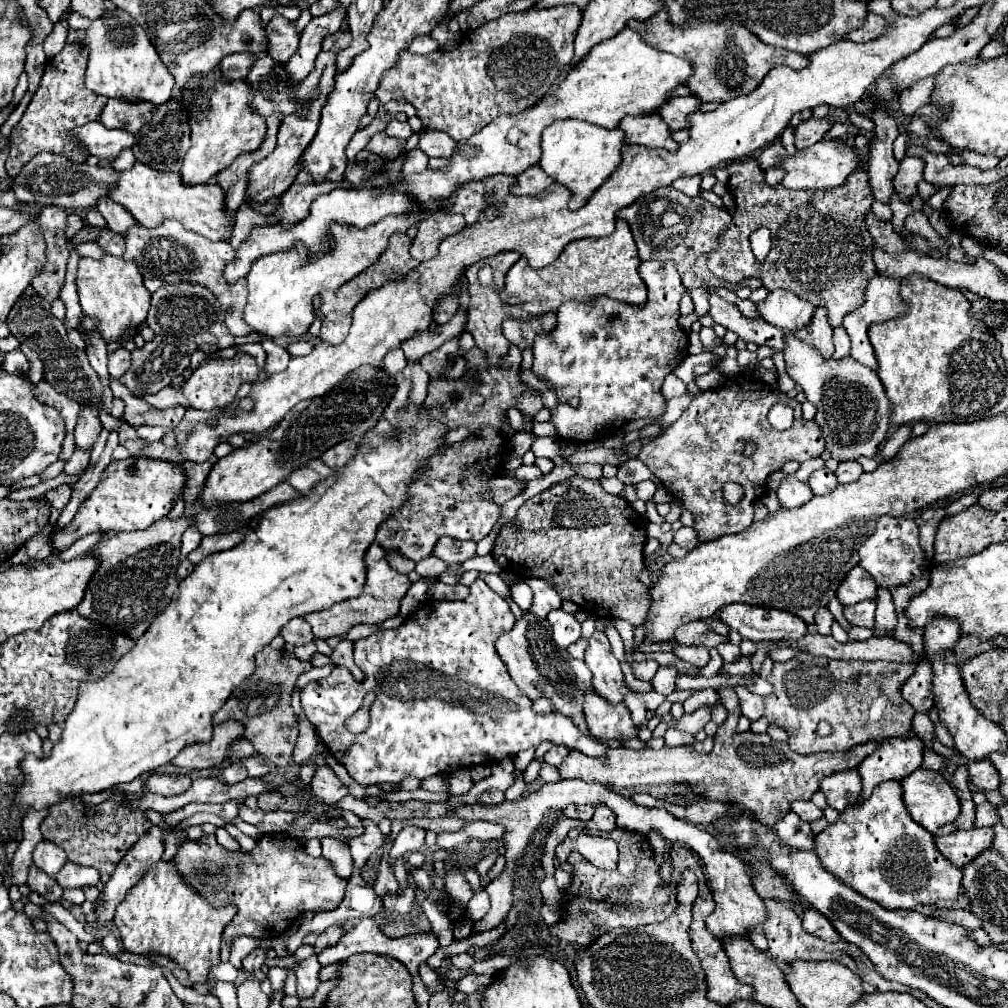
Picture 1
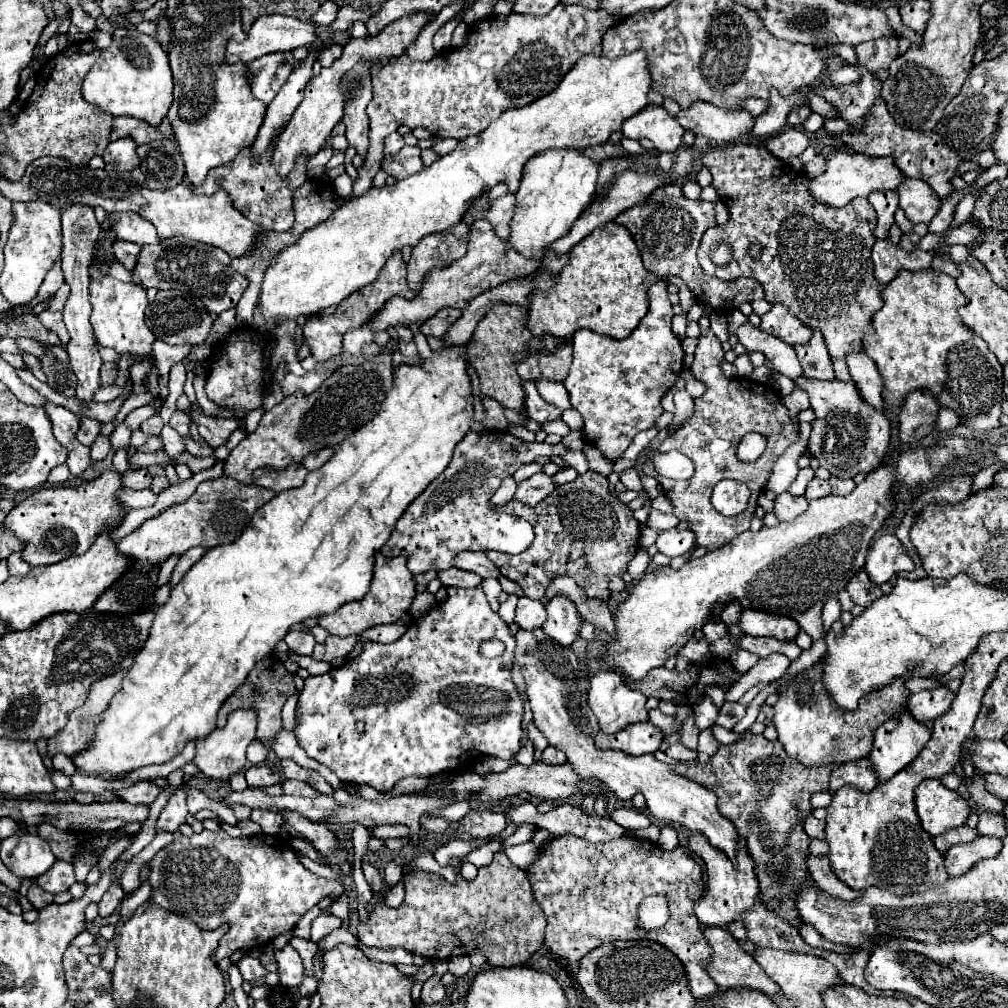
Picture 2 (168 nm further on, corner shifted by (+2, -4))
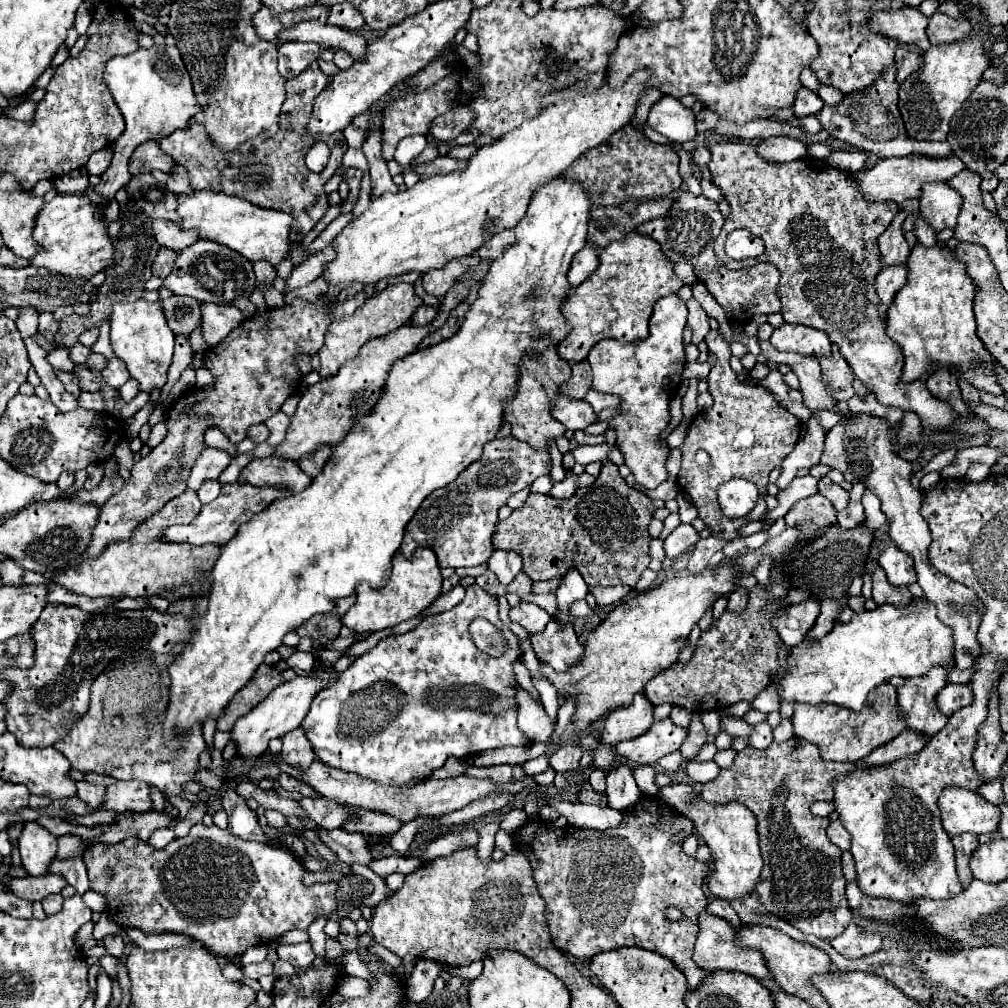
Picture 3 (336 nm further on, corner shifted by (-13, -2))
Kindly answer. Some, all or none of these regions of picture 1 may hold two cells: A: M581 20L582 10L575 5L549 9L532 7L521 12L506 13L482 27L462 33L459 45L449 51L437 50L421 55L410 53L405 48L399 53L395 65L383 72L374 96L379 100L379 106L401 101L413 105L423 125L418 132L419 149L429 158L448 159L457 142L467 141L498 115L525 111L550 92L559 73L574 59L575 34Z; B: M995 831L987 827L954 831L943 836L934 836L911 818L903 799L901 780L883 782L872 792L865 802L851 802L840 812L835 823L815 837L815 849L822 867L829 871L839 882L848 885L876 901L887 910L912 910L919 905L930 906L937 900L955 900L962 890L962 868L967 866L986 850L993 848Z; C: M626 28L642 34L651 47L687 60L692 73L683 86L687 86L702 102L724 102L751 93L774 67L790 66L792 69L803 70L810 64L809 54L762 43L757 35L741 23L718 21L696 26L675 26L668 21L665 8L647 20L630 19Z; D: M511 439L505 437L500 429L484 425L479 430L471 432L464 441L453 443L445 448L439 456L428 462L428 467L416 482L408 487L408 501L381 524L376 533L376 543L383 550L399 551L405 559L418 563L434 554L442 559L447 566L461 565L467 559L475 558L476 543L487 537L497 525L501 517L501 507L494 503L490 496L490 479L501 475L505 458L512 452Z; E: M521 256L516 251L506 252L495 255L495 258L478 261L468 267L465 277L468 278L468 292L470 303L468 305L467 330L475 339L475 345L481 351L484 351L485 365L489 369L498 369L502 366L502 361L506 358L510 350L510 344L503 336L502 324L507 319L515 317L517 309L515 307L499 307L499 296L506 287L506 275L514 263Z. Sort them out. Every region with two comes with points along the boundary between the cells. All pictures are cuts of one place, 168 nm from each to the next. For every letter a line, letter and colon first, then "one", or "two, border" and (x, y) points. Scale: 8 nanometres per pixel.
A: two, border (423, 128), (434, 128), (444, 131), (456, 142)
B: two, border (935, 836), (934, 843), (936, 848), (948, 861), (961, 869)
C: one
D: two, border (475, 543), (470, 540), (443, 537), (433, 548), (433, 553)
E: one

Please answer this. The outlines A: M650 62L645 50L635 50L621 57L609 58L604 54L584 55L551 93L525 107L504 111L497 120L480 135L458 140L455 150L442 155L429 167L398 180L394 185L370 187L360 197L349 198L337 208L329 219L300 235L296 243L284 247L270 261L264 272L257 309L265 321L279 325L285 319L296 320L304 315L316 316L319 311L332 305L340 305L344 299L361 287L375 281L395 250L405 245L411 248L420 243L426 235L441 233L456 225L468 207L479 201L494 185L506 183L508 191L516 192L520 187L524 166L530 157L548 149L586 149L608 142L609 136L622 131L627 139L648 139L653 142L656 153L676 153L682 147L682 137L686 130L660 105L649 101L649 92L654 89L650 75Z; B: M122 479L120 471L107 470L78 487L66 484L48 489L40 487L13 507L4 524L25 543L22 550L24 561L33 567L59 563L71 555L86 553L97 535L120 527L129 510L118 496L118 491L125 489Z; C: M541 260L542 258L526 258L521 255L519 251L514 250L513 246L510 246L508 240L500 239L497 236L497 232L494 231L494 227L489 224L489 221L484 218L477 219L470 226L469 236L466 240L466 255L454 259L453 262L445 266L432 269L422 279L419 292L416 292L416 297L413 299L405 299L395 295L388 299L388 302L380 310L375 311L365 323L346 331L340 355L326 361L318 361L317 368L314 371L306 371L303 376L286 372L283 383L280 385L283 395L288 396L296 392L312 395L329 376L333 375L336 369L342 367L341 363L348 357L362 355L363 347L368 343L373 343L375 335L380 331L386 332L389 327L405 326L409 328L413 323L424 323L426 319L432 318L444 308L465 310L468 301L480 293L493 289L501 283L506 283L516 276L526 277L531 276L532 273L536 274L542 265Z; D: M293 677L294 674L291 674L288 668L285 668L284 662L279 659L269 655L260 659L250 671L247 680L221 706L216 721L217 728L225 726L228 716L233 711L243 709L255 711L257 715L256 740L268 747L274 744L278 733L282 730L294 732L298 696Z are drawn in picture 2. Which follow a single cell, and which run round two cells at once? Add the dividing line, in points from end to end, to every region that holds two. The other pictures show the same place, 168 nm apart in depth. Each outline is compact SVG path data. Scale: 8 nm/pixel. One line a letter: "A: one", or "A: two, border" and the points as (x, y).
A: two, border (650, 104), (629, 116), (621, 124), (622, 130)
B: one
C: one
D: two, border (295, 694), (292, 694), (281, 707), (281, 724), (283, 729)

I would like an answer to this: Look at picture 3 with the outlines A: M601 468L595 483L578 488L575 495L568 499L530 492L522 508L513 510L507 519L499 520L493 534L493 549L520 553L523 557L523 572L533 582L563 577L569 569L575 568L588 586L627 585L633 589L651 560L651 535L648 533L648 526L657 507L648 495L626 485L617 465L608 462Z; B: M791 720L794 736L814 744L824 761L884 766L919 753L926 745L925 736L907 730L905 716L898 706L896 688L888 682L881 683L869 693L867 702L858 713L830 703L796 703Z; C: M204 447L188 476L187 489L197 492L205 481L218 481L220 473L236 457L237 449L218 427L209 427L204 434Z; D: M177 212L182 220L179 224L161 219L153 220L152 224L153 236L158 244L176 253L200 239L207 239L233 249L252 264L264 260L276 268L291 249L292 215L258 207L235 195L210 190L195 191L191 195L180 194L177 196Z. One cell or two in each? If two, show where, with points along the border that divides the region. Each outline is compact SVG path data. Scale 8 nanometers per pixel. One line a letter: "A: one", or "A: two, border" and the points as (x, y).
A: one
B: two, border (906, 730), (902, 730), (887, 742), (874, 748), (862, 760), (862, 763)
C: two, border (205, 446), (209, 445), (225, 450), (232, 457)
D: two, border (180, 223), (179, 225), (182, 228), (194, 228), (200, 238)

